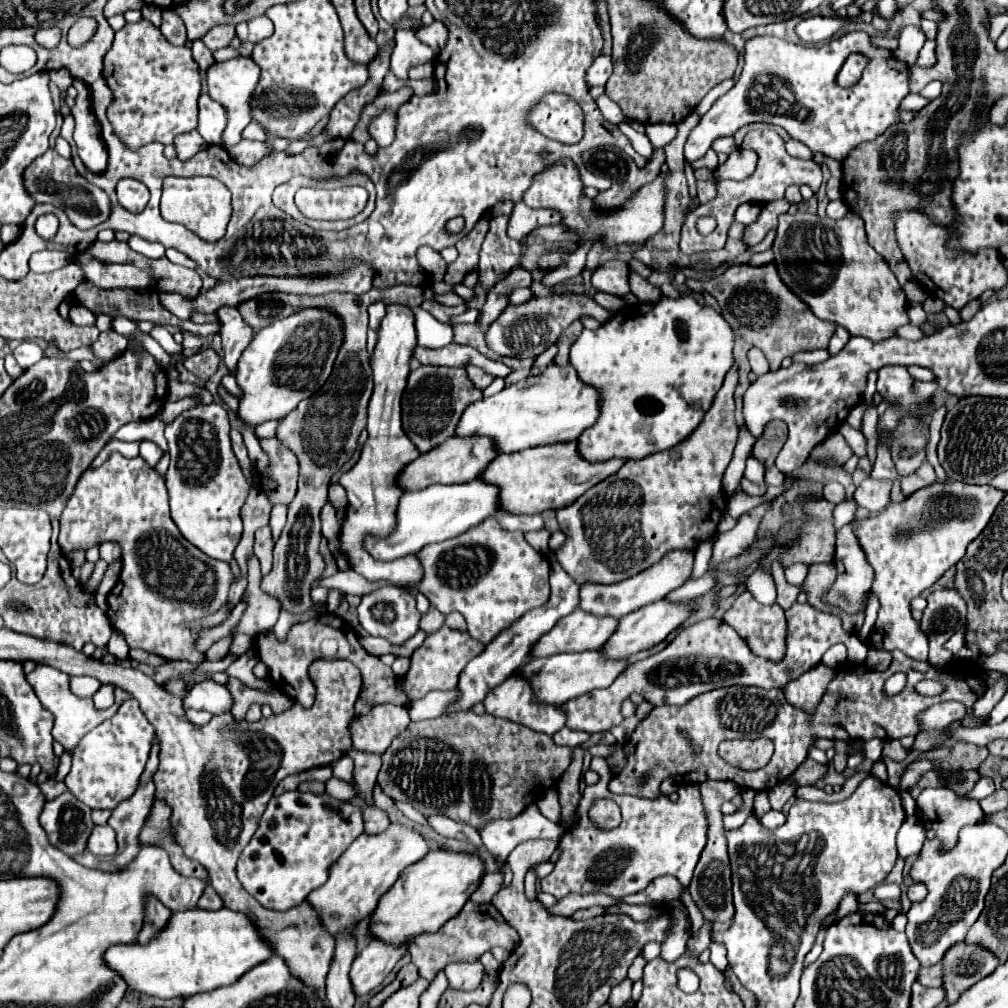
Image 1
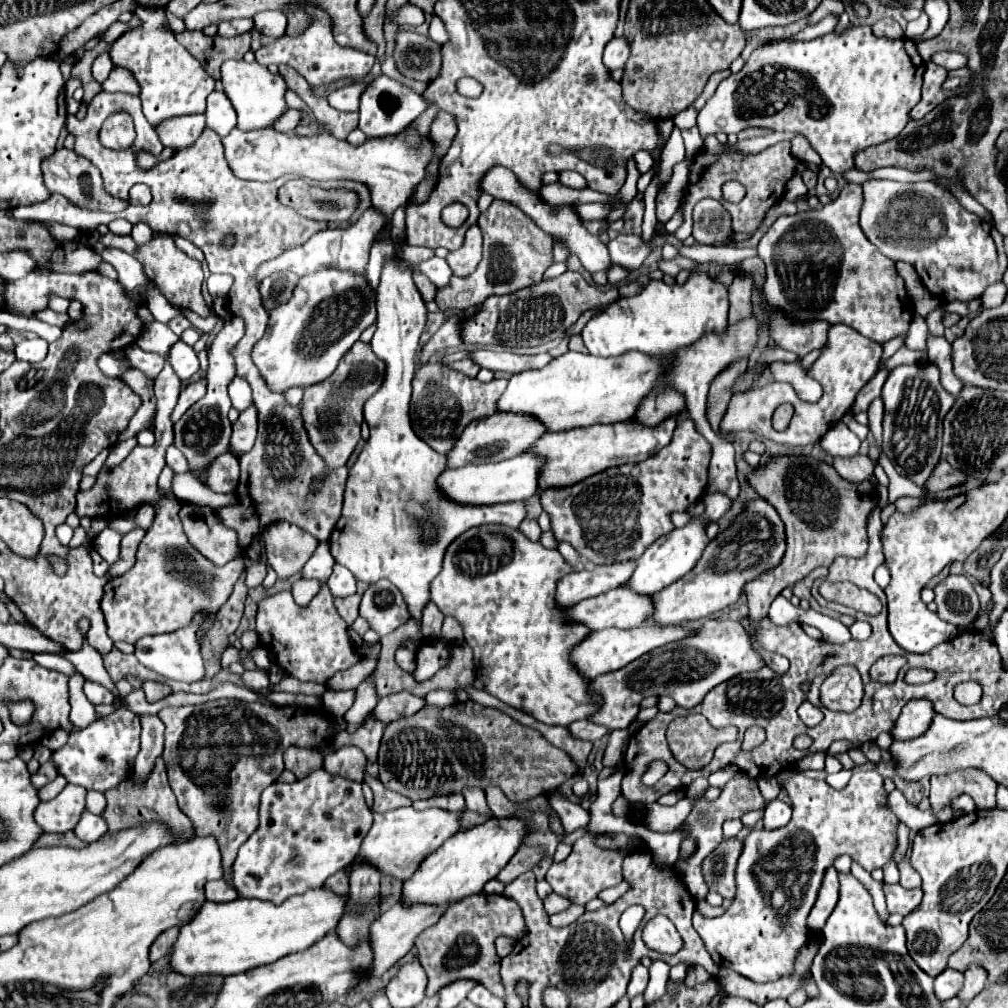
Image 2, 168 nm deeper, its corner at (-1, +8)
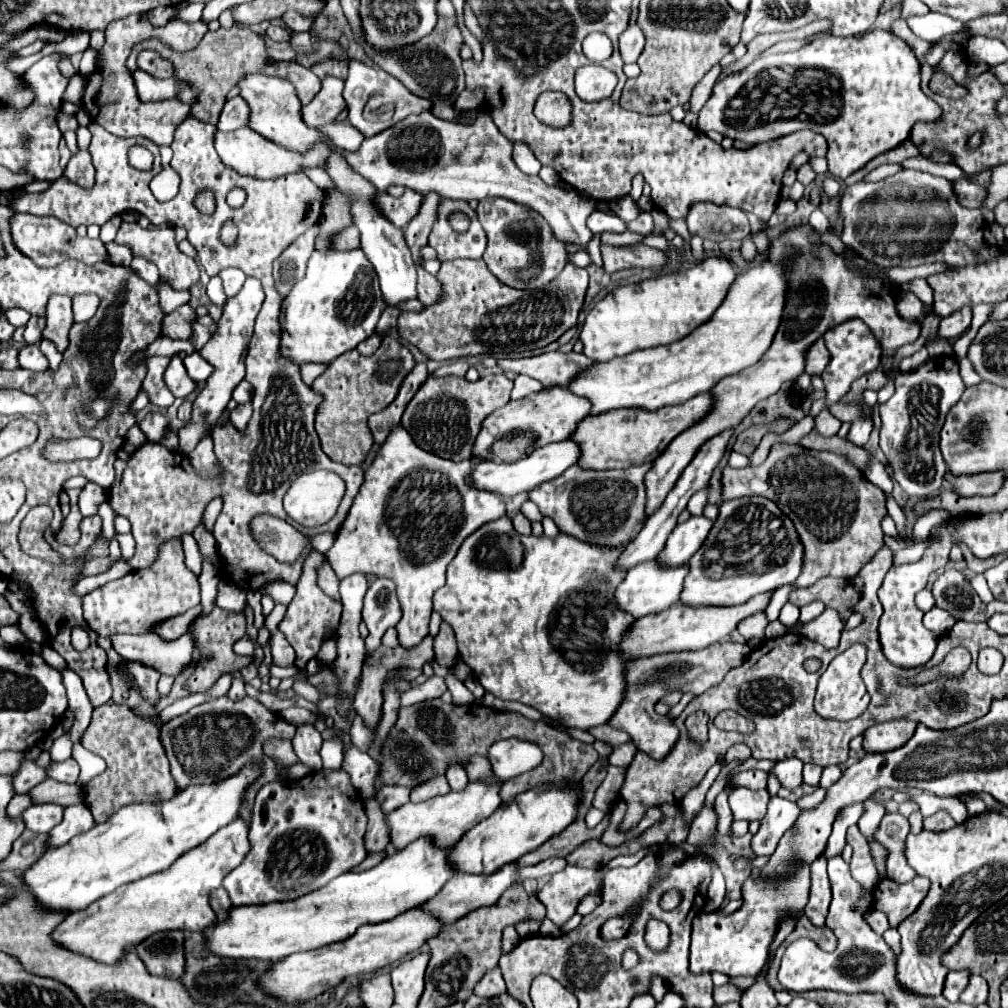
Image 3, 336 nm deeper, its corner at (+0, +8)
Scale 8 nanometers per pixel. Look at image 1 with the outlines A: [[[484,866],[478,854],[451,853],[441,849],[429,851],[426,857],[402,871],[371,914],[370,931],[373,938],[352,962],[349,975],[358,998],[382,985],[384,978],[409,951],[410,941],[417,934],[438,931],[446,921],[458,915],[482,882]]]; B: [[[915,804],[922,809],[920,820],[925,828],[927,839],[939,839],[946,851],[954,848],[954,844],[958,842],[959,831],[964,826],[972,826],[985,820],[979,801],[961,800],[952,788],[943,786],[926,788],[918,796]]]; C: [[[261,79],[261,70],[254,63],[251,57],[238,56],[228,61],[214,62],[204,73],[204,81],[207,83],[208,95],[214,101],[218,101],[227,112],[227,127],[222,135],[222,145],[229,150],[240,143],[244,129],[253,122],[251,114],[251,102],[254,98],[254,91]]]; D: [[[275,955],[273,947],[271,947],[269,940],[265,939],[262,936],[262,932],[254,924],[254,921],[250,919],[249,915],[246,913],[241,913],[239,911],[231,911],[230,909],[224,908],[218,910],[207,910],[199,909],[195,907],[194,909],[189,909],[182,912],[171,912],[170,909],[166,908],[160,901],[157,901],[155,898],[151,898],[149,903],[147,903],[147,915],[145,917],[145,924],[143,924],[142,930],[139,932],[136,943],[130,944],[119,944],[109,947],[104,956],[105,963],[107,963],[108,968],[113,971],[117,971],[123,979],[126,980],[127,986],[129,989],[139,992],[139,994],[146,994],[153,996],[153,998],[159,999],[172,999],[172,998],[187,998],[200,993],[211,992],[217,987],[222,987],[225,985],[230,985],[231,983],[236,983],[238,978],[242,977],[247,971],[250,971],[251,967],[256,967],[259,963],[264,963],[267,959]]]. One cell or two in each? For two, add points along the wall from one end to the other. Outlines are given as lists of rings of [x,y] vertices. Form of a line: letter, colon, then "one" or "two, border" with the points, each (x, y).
A: two, border (373, 938), (382, 938), (387, 942), (395, 944), (409, 941)
B: one
C: one
D: two, border (173, 912), (162, 929), (152, 939), (145, 943), (136, 942)

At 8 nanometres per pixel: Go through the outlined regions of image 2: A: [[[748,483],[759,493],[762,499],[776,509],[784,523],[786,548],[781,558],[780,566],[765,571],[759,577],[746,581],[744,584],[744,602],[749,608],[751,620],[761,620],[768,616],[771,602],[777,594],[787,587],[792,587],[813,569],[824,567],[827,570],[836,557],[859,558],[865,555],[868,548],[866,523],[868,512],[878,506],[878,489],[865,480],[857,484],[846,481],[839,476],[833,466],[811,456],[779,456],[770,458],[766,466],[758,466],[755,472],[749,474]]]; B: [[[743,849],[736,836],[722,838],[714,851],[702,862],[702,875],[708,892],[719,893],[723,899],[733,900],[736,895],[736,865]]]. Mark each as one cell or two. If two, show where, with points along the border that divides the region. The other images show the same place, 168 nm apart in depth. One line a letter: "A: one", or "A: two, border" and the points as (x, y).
A: one
B: one

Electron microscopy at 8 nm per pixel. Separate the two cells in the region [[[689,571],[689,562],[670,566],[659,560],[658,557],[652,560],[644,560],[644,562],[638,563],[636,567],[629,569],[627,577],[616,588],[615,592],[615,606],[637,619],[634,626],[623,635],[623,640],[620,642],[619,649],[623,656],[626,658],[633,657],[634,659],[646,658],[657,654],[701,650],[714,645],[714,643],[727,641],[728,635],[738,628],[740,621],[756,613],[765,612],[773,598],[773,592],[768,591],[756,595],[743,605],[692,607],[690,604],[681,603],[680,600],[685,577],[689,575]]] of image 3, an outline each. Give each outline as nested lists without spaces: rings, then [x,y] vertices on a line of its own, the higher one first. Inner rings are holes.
[[[659,558],[644,560],[632,567],[627,572],[627,577],[616,588],[615,606],[619,610],[630,613],[634,618],[651,615],[654,612],[665,611],[677,603],[681,602],[680,597],[683,591],[685,577],[689,575],[689,562],[680,565],[670,566],[662,562]]]
[[[773,592],[758,594],[743,605],[733,606],[701,606],[692,607],[681,602],[665,611],[654,612],[642,616],[634,626],[623,635],[619,649],[626,658],[646,658],[652,655],[701,650],[714,643],[727,641],[728,635],[738,628],[738,623],[751,615],[766,611],[773,598]]]

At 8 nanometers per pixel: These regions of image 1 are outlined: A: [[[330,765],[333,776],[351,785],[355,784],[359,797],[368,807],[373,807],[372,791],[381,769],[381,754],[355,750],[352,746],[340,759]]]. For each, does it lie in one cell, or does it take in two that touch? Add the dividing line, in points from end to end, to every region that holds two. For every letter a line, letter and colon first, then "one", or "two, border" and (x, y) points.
A: two, border (345, 753), (354, 765), (352, 771), (354, 783)

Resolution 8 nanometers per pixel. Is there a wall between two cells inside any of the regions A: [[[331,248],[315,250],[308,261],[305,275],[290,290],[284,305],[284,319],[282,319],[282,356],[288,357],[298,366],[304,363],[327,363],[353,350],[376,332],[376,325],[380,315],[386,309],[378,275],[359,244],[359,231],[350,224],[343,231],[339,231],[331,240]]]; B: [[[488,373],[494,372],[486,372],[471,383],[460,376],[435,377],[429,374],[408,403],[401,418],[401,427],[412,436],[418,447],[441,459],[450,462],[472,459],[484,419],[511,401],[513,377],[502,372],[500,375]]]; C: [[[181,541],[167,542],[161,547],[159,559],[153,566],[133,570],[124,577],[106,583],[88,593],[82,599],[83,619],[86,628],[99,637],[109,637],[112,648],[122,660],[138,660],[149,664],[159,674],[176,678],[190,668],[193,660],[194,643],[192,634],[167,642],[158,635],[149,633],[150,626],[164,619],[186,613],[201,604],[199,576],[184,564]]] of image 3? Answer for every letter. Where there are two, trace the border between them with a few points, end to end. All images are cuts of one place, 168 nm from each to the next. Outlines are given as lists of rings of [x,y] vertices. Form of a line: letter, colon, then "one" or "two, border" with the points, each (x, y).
A: two, border (332, 246), (334, 249), (339, 250), (359, 248)
B: one
C: two, border (148, 632), (129, 633), (115, 631), (109, 637)

